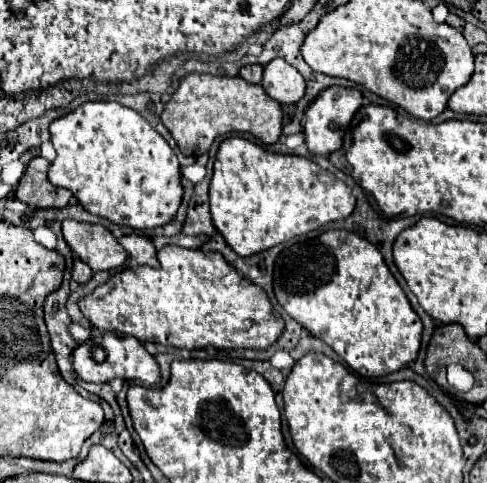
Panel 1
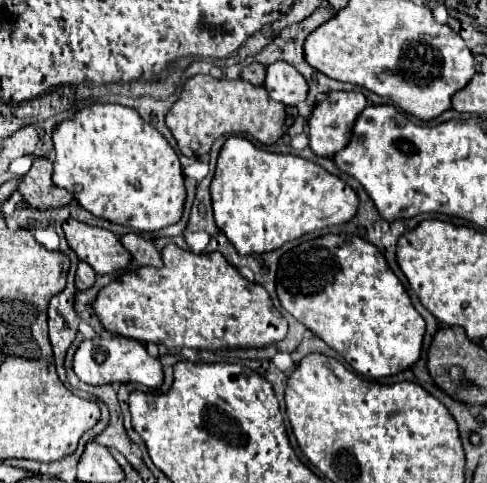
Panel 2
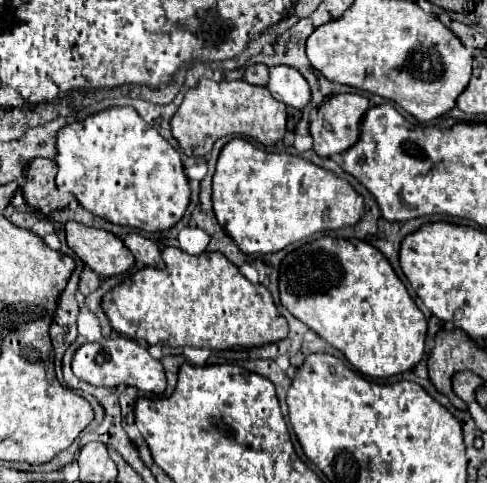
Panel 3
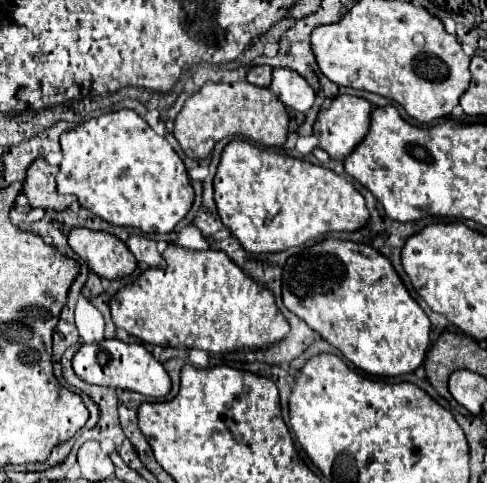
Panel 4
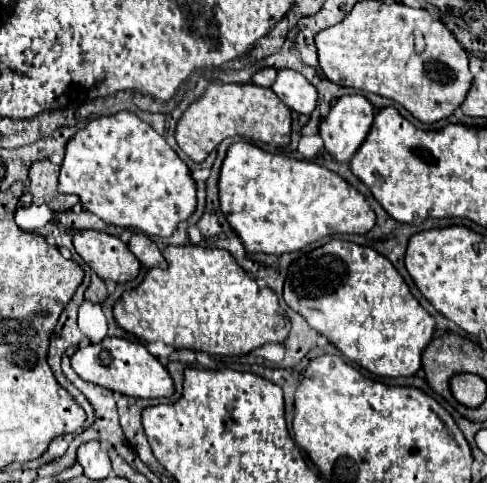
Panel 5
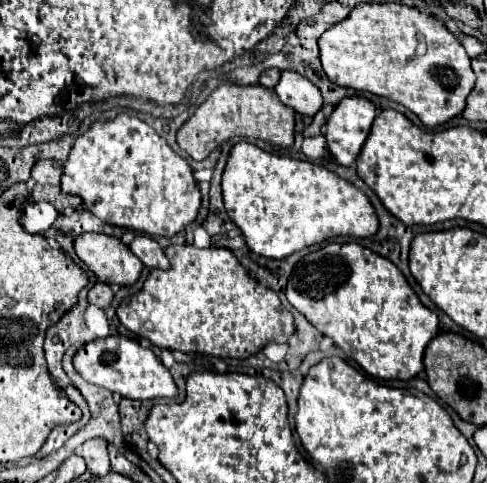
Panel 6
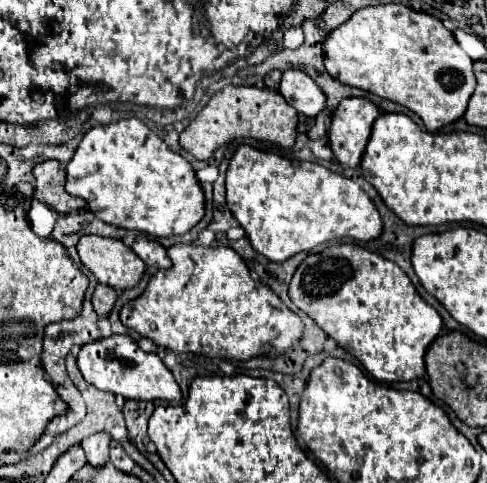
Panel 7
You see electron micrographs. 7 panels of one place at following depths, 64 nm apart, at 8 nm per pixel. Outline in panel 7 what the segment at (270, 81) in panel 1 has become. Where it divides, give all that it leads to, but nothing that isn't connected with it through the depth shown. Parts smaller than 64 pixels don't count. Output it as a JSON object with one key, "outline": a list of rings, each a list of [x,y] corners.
{"outline":[[[286,70],[282,74],[280,94],[292,108],[296,108],[300,114],[306,114],[310,118],[316,118],[322,108],[326,106],[326,96],[320,90],[320,86],[302,70]]]}

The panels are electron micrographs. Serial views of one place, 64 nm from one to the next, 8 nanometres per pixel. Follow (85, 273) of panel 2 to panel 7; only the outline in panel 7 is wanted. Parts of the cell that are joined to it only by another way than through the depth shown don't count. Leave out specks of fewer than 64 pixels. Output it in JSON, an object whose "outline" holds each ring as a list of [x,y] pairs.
{"outline":[[[98,284],[96,290],[94,290],[94,296],[92,296],[92,304],[94,304],[96,314],[102,316],[102,318],[108,318],[108,314],[114,308],[116,298],[118,298],[118,294],[116,294],[114,288],[104,286],[104,284]]]}

